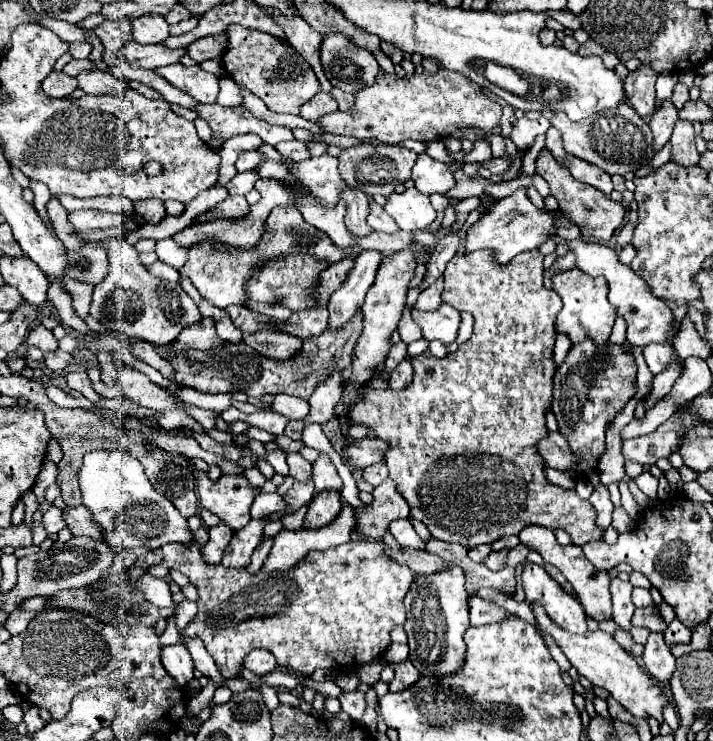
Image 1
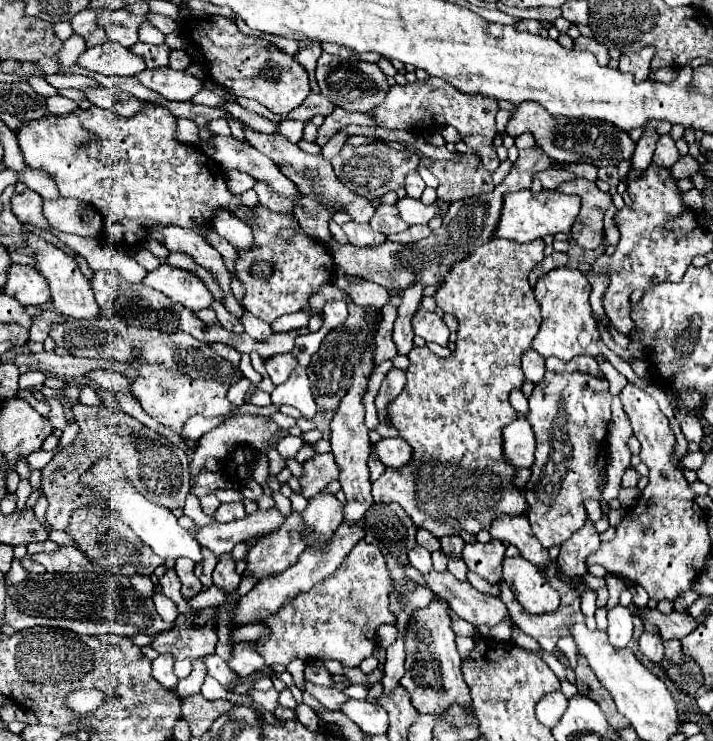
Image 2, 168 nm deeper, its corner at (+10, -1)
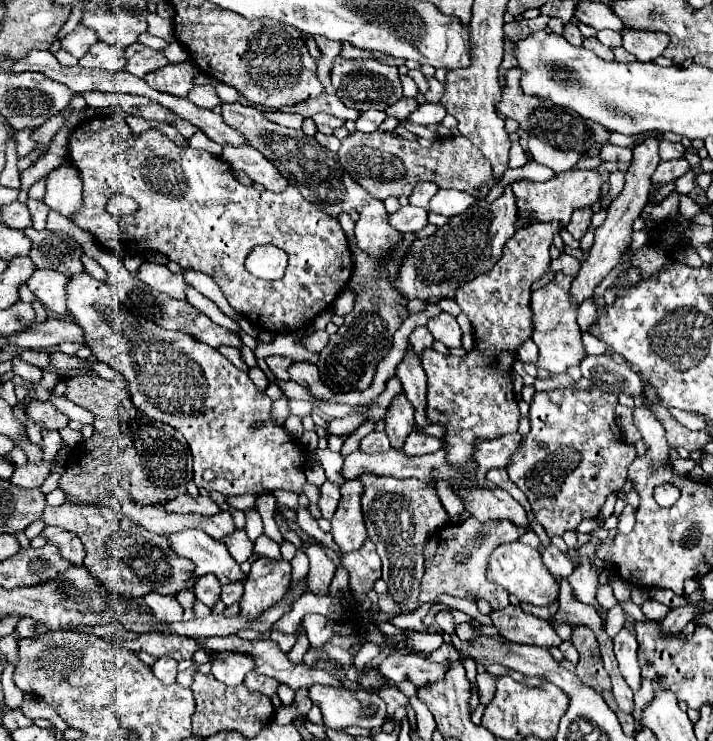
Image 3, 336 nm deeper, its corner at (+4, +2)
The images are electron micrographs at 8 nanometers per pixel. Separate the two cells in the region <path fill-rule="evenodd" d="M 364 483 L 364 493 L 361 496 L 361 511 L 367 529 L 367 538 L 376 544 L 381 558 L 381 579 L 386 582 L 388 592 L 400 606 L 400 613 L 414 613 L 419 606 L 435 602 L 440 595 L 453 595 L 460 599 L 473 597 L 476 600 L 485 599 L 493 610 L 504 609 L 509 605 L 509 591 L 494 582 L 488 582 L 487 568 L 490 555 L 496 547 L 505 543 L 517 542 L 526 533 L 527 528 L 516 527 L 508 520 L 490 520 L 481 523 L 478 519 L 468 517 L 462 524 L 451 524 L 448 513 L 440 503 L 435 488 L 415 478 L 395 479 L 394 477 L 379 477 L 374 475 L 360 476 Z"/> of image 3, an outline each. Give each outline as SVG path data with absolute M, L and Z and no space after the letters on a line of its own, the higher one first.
M374 475L360 476L364 483L364 493L361 496L361 511L367 529L367 538L376 544L378 554L381 558L381 579L386 582L388 592L400 606L400 613L408 615L419 608L420 587L425 575L425 543L428 543L432 535L450 524L448 513L440 503L435 488L424 483L424 480L415 478L395 479L394 477L379 477Z
M468 517L462 524L448 524L438 529L428 543L425 543L425 575L423 577L419 606L435 602L440 595L453 595L460 599L473 597L476 600L485 599L493 610L504 609L509 605L509 591L494 582L488 582L487 568L490 555L496 547L505 543L517 542L526 533L527 528L516 527L508 520L490 520L481 523L478 519Z

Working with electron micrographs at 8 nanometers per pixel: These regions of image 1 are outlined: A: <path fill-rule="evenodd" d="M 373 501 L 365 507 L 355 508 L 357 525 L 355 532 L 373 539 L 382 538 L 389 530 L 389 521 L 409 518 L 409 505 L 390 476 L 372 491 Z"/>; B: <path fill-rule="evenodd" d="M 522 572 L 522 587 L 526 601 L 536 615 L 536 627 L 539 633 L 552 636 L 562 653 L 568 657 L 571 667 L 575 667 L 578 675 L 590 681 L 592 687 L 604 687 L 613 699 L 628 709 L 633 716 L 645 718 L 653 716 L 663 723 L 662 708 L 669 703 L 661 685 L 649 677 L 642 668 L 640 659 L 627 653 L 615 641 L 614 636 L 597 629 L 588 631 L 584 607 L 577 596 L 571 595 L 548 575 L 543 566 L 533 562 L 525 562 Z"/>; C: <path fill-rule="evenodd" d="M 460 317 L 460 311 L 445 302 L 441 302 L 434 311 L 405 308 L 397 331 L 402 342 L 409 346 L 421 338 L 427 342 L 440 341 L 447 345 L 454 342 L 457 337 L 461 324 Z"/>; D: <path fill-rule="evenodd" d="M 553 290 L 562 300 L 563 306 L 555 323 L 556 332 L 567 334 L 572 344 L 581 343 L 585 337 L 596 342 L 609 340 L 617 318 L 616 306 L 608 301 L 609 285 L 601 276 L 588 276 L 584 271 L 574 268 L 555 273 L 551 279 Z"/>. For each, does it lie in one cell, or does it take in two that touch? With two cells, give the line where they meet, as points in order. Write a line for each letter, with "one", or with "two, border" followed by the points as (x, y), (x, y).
A: one
B: two, border (530, 604), (532, 602), (539, 604), (557, 624), (569, 632), (581, 634), (589, 631)
C: two, border (411, 309), (411, 319), (420, 329), (422, 337)
D: one

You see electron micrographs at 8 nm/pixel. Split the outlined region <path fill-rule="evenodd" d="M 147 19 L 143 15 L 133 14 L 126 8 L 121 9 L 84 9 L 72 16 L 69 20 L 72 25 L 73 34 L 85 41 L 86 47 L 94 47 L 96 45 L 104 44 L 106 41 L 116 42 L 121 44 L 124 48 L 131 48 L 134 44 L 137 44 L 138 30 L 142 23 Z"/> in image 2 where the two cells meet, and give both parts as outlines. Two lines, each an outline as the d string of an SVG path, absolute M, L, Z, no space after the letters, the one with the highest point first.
M104 8L100 10L95 23L103 29L107 41L116 42L130 49L139 41L138 30L146 20L143 15L136 16L126 8L112 10Z
M84 9L69 20L73 34L85 41L86 47L94 47L107 41L103 29L97 26L95 19L99 17L99 9Z

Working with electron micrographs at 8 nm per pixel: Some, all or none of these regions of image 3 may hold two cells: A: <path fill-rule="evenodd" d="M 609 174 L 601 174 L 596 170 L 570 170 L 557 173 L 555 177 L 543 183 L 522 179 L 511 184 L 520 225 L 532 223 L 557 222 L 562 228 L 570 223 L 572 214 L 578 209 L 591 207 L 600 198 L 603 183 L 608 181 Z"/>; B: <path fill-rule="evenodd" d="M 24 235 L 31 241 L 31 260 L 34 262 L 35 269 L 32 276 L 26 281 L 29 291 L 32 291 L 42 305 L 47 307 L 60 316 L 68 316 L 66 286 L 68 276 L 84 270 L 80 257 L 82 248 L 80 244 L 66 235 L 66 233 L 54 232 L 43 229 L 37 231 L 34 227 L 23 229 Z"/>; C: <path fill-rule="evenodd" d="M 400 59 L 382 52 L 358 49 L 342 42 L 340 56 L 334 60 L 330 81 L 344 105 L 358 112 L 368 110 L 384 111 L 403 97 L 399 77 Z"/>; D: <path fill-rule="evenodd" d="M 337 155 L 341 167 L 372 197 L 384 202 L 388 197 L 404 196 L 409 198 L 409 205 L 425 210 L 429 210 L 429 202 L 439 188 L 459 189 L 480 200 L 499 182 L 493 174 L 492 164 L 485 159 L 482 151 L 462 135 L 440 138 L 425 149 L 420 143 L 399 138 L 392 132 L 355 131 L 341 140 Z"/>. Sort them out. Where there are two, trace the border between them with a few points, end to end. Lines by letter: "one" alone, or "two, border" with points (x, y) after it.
A: one
B: two, border (35, 268), (54, 269), (63, 272), (67, 276)
C: two, border (340, 56), (346, 58), (375, 58), (398, 67)
D: two, border (439, 187), (434, 182), (420, 180), (413, 187), (409, 198)

